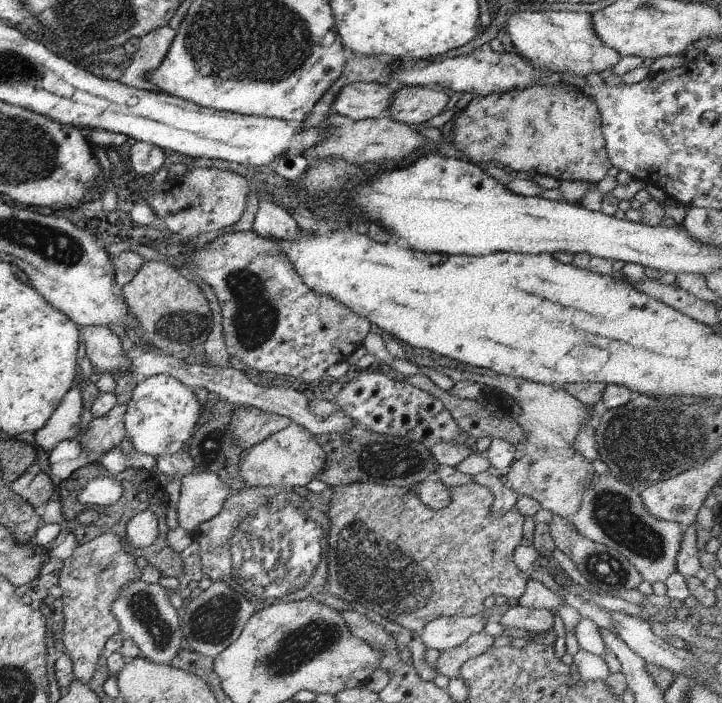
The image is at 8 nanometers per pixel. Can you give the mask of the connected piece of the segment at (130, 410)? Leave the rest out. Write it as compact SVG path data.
M168 375L139 380L126 405L125 436L132 442L134 451L155 459L176 454L186 448L198 426L205 420L202 406L192 389Z

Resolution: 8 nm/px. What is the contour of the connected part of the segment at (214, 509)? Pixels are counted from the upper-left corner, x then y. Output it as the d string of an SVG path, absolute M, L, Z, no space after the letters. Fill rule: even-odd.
M193 470L181 480L177 504L180 528L195 537L197 527L213 519L223 509L231 493L217 474Z

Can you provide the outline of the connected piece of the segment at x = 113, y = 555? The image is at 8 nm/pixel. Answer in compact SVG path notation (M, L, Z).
M106 532L83 545L78 545L72 555L63 562L61 568L59 585L64 594L62 600L66 626L63 631L64 653L71 658L74 680L83 685L88 685L90 682L94 668L98 664L98 658L105 652L104 644L108 638L120 632L118 621L110 612L111 602L117 597L117 592L123 584L141 578L141 570L135 564L136 558L124 551L124 542L118 535Z

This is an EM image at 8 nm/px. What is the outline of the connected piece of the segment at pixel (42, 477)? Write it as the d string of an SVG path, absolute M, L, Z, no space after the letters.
M26 471L20 478L10 484L10 488L34 508L48 502L52 498L52 492L54 492L54 484L50 479L50 473L43 473L42 471L38 474L31 474Z

